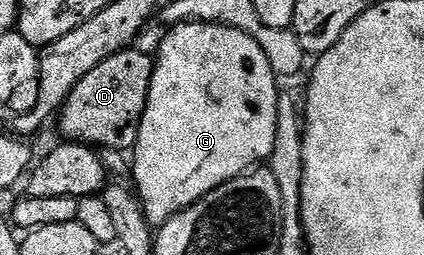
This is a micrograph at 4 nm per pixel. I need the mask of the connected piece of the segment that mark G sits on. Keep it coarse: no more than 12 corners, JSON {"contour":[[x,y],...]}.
{"contour":[[186,21],[161,43],[131,151],[150,224],[272,160],[256,40]]}

